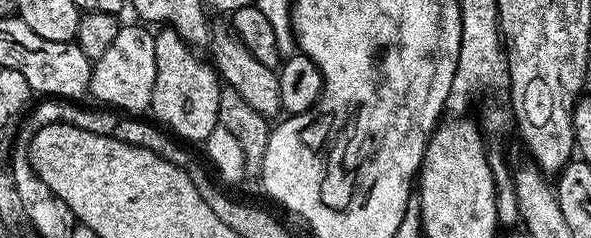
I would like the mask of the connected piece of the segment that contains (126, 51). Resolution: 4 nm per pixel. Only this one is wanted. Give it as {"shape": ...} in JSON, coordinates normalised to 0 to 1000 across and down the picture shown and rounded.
{"shape":[[[230,101],[220,105],[218,118],[217,105],[205,113],[200,160],[193,160],[193,181],[186,189],[186,210],[179,210],[179,227],[173,227],[173,244],[157,265],[156,324],[149,349],[152,403],[176,437],[191,437],[193,450],[205,454],[210,479],[249,475],[255,458],[261,395],[264,155],[255,130],[249,134],[249,113]]]}

